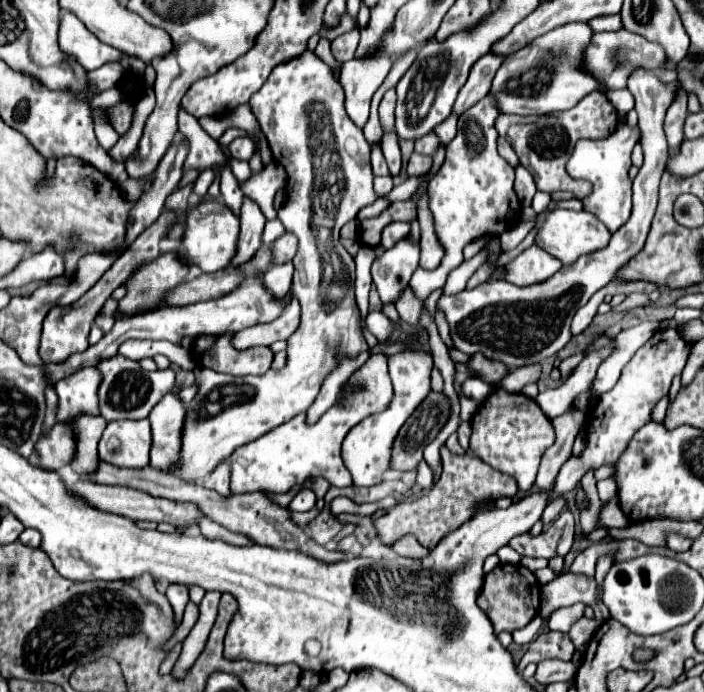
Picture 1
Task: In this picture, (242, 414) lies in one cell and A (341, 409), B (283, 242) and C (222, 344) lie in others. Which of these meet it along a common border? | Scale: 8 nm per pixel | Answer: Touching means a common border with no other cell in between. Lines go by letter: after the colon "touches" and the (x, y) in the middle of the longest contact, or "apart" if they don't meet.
A: touches (264, 432)
B: touches (296, 243)
C: touches (233, 373)

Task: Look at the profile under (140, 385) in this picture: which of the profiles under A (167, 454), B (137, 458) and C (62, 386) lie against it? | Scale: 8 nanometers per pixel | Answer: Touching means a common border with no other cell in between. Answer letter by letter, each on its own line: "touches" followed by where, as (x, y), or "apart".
A: touches (159, 401)
B: touches (128, 419)
C: touches (98, 388)

